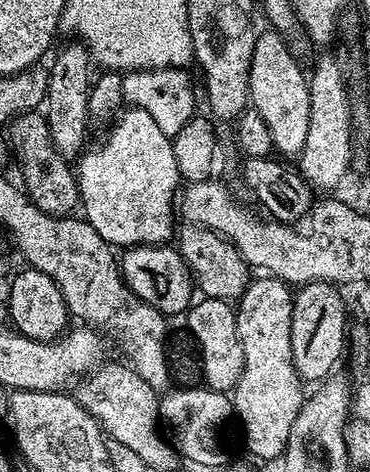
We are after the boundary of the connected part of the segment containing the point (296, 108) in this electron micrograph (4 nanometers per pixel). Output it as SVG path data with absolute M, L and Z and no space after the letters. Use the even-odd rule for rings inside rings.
M272 28L262 29L256 35L250 64L248 99L269 127L274 149L278 153L280 151L280 155L287 154L293 158L304 148L309 130L311 90L306 71L303 72L286 43L288 41L283 34Z

